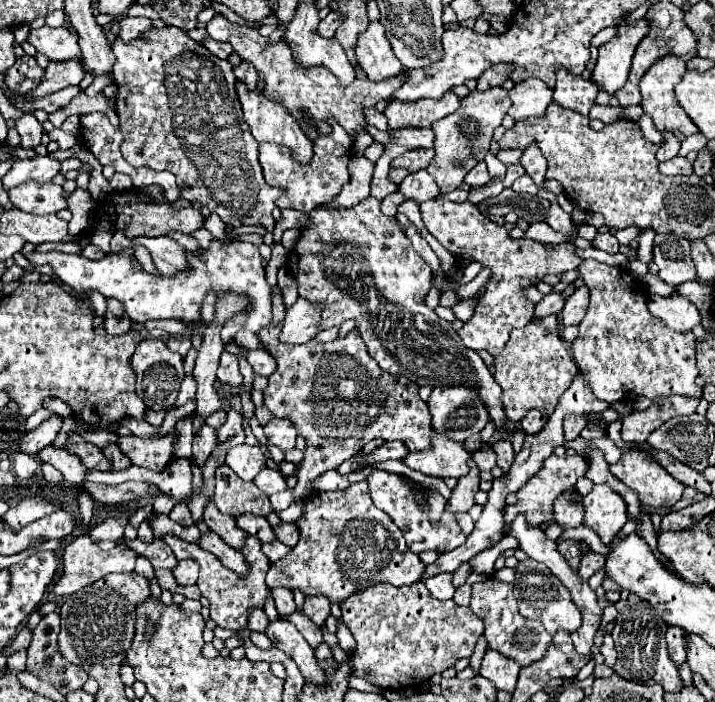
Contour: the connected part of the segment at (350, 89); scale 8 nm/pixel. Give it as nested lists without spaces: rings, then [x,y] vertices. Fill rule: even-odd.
[[[219,13],[205,25],[205,31],[215,41],[229,41],[233,51],[237,51],[243,61],[253,63],[257,73],[265,75],[265,95],[275,101],[281,101],[287,107],[287,111],[297,119],[297,123],[311,141],[317,137],[317,133],[329,133],[329,125],[325,123],[327,117],[337,119],[345,127],[345,131],[349,131],[349,135],[353,135],[353,131],[361,133],[365,123],[363,109],[375,107],[379,101],[387,101],[401,87],[401,81],[405,81],[407,73],[407,67],[403,67],[399,77],[389,77],[377,83],[369,79],[355,79],[353,85],[341,85],[337,77],[329,73],[329,69],[323,67],[305,69],[303,65],[297,65],[297,61],[293,61],[289,41],[285,39],[271,43],[267,37],[261,37],[257,29],[231,23]]]

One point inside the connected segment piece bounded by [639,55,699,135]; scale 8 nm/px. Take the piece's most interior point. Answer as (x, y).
(659, 101)

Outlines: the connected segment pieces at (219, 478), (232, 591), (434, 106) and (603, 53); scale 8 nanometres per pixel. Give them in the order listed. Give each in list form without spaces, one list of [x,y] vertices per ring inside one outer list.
[[[219,465],[215,471],[215,505],[225,515],[241,515],[241,513],[255,513],[255,515],[269,515],[273,511],[269,497],[261,493],[253,483],[241,481],[227,465]]]
[[[171,533],[161,537],[175,553],[175,557],[181,561],[181,559],[193,559],[201,565],[201,573],[199,573],[199,581],[197,581],[197,587],[201,589],[201,595],[209,599],[209,611],[211,611],[211,619],[217,623],[217,627],[223,627],[223,629],[245,629],[247,627],[247,617],[249,613],[255,609],[255,607],[263,607],[265,603],[265,597],[267,597],[267,585],[265,585],[265,573],[269,569],[269,559],[265,557],[265,553],[261,551],[261,541],[257,541],[255,537],[249,537],[245,547],[243,547],[243,555],[249,563],[249,575],[247,579],[239,579],[233,571],[229,571],[227,567],[221,565],[219,559],[215,559],[213,553],[201,549],[199,545],[193,545],[193,543],[187,543],[179,537],[173,537]]]
[[[445,93],[439,101],[421,99],[415,103],[407,101],[389,101],[385,117],[389,119],[391,129],[399,127],[431,127],[433,121],[443,119],[457,111],[459,97],[455,93]]]
[[[637,19],[627,25],[617,25],[615,37],[599,47],[599,57],[597,65],[593,69],[593,81],[603,87],[609,95],[613,95],[621,85],[625,85],[629,69],[631,69],[631,59],[641,43],[641,39],[649,31],[649,21],[647,19]]]

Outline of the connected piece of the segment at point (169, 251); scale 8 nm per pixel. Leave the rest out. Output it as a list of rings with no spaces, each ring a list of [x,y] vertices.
[[[137,237],[133,243],[145,245],[161,275],[173,275],[185,269],[185,249],[171,237]]]

